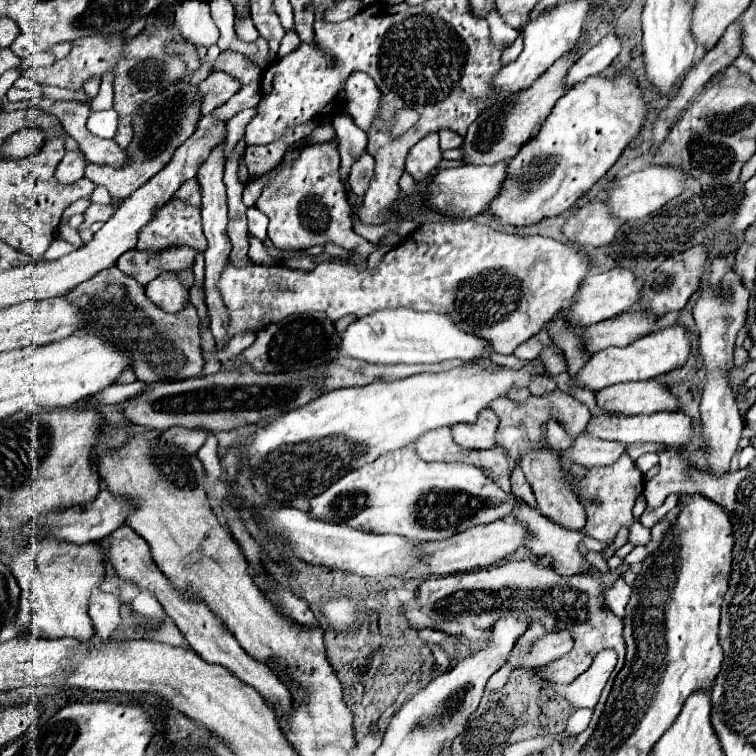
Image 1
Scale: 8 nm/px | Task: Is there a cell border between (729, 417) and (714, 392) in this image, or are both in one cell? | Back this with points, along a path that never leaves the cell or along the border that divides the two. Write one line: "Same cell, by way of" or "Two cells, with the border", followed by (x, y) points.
Same cell, by way of (718, 408)

